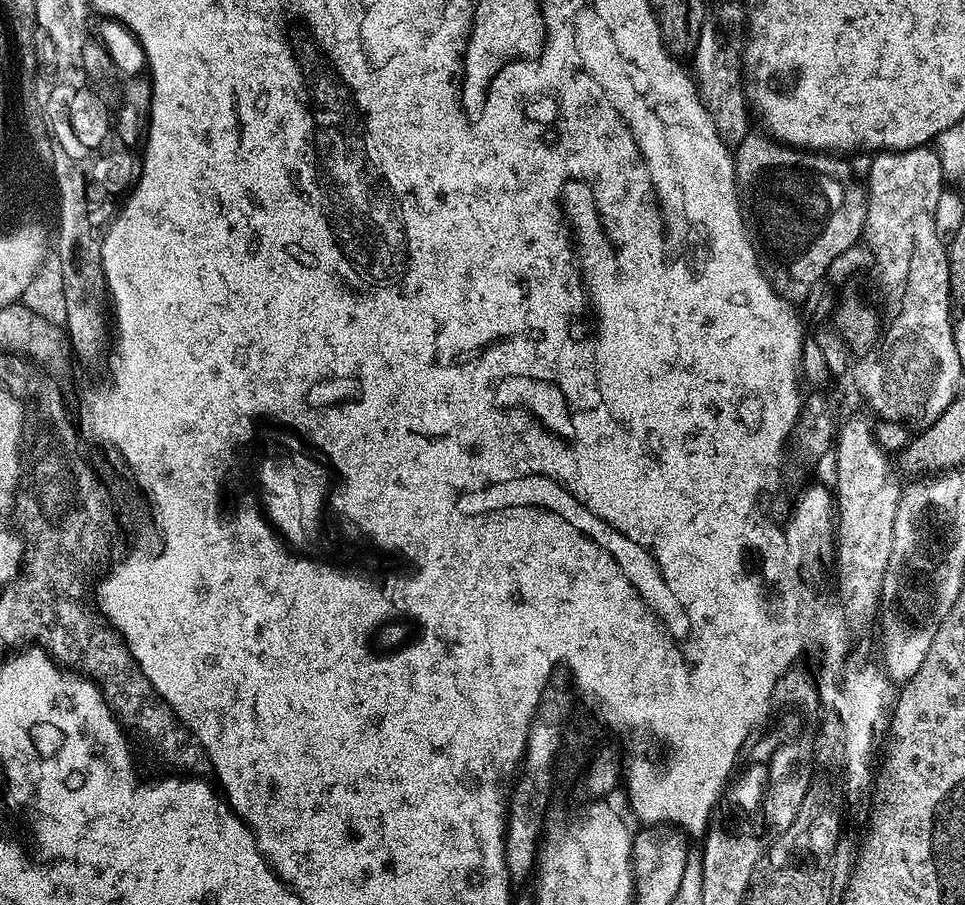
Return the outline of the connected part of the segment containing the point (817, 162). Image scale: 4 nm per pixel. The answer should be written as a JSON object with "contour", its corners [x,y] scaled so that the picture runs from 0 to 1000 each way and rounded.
{"contour":[[[788,144],[776,145],[775,150],[762,160],[761,171],[769,229],[774,246],[781,253],[800,315],[816,331],[832,333],[844,312],[857,306],[864,285],[894,262],[899,231],[896,204],[883,191],[878,176],[869,177],[866,173],[869,171],[859,170],[854,166],[834,166],[809,159],[807,155],[801,155]]]}

